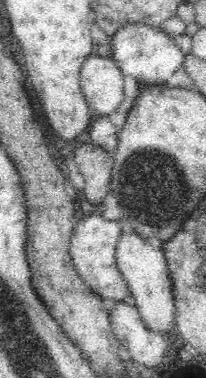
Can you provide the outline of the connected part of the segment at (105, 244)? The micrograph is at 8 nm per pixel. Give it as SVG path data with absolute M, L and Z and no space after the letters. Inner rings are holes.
M87 214L77 221L69 237L69 253L77 274L98 296L113 301L130 300L129 288L115 263L115 245L123 230L123 223L104 219L99 214Z

